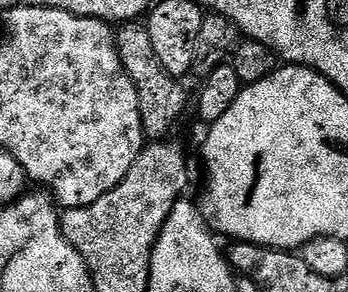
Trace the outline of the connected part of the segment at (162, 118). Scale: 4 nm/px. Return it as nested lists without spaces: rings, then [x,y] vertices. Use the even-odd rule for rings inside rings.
[[[121,22],[116,25],[115,35],[119,58],[123,62],[123,70],[131,78],[131,82],[137,91],[139,106],[141,107],[141,121],[146,137],[153,142],[161,142],[165,136],[181,120],[185,107],[190,107],[191,96],[185,93],[184,83],[179,82],[178,77],[167,74],[163,70],[163,62],[155,54],[155,45],[151,42],[151,34],[148,27],[141,22]]]

